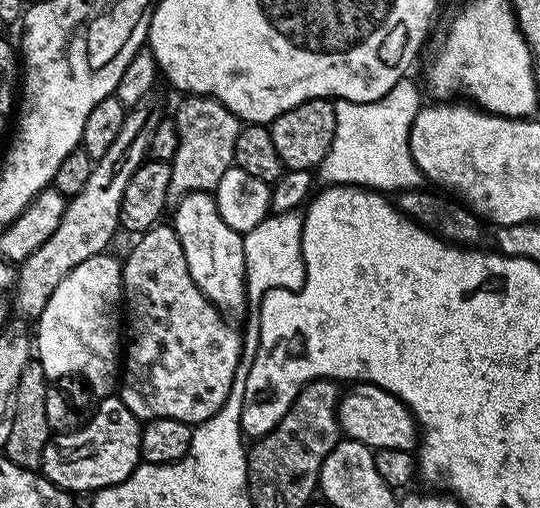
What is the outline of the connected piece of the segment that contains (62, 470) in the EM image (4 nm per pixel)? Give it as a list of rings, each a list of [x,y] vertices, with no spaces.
[[[119,396],[99,399],[98,405],[100,407],[93,412],[89,422],[87,419],[76,430],[53,433],[48,439],[42,452],[39,473],[49,478],[58,488],[69,492],[95,492],[118,485],[141,465],[141,419],[136,418],[130,408],[126,408]]]

